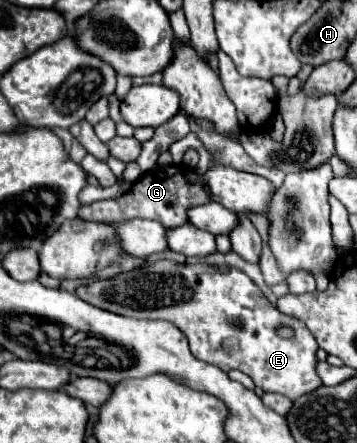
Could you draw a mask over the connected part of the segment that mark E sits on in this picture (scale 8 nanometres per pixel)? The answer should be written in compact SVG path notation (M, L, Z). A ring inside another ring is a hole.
M153 262L109 280L97 280L87 286L79 286L77 296L97 308L121 316L173 322L187 336L191 354L195 358L213 364L223 372L241 370L251 376L255 386L263 388L263 392L277 392L297 400L301 394L309 394L323 384L321 378L317 378L319 346L313 334L309 334L309 328L299 318L281 314L277 306L273 306L263 296L259 286L241 270L199 263L179 264L173 272L157 272L157 262ZM175 276L181 276L183 288L189 288L189 292L185 292L191 296L189 300L181 302L181 298L173 296ZM157 292L163 296L159 298ZM169 294L171 300L167 300ZM279 324L293 326L297 336L293 340L277 338L275 326Z

